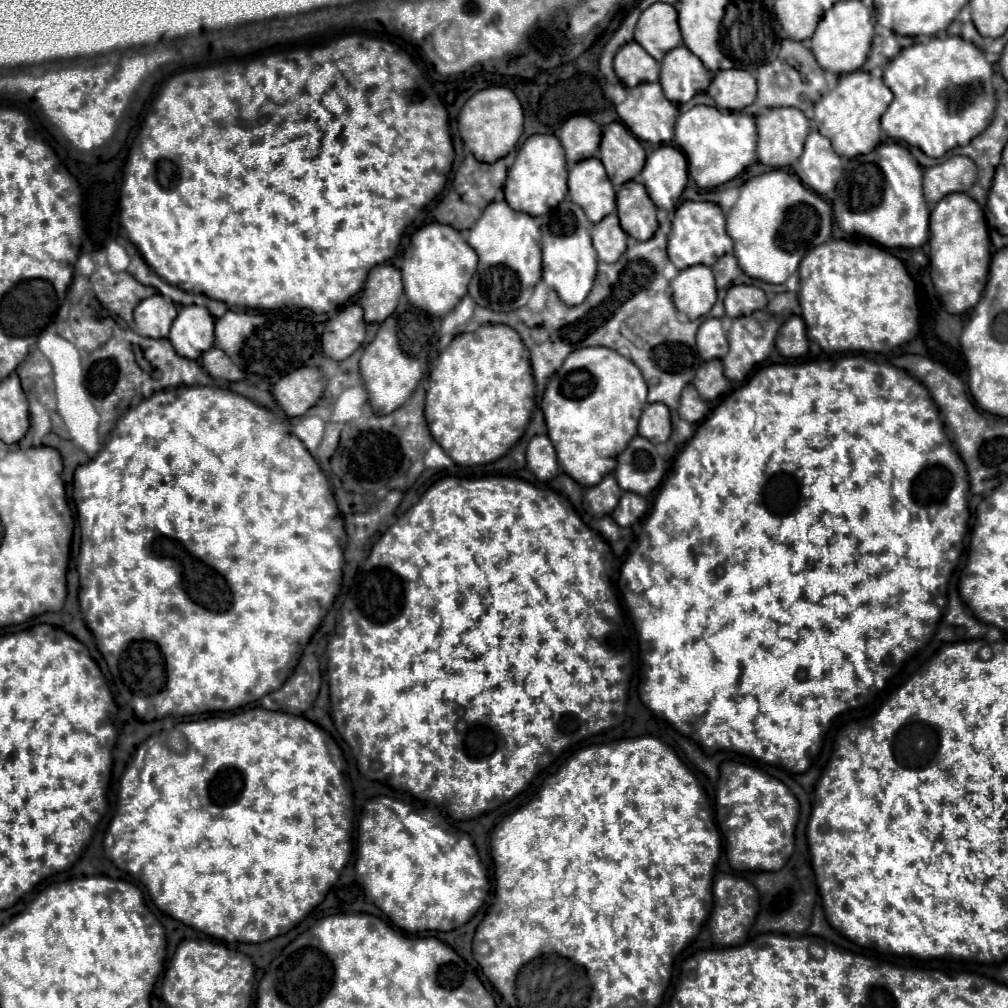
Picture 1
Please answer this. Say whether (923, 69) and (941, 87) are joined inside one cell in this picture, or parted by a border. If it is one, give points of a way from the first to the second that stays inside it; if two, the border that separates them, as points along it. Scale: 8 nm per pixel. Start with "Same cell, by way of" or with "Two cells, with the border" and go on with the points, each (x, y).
Same cell, by way of (934, 77)

